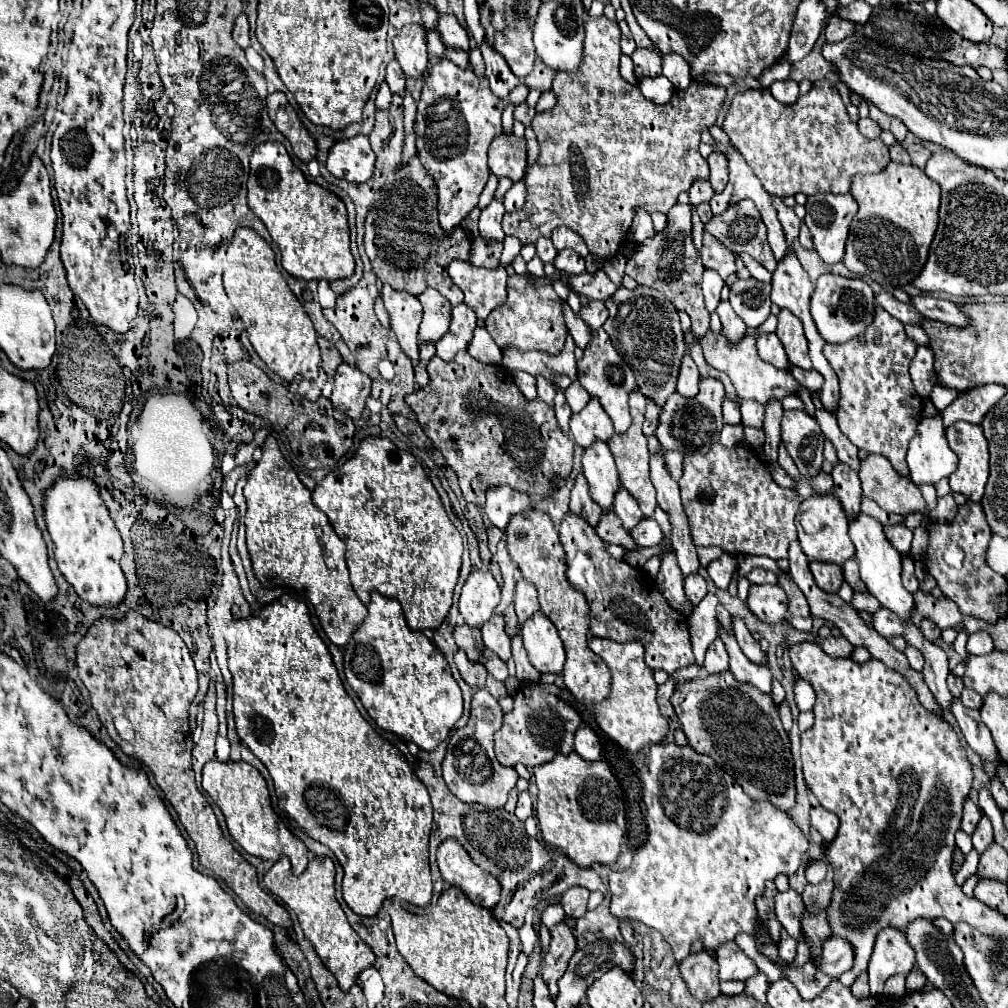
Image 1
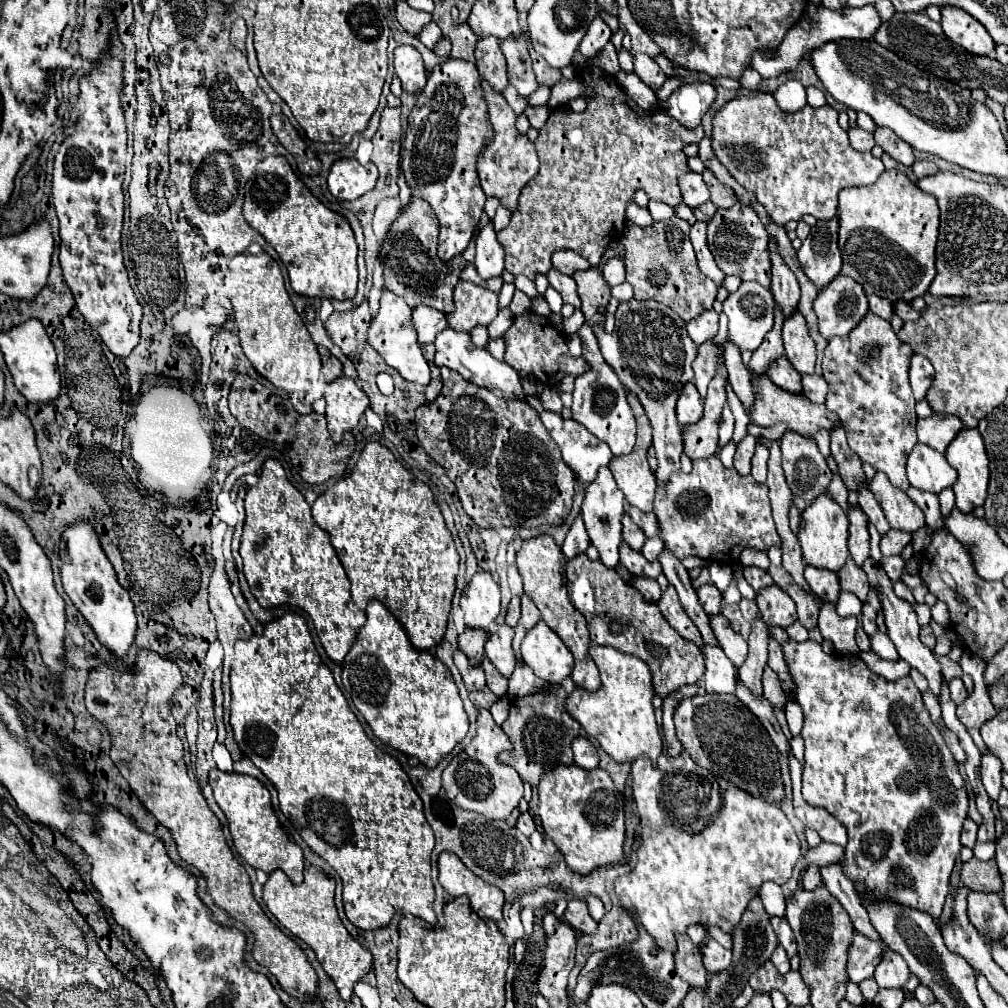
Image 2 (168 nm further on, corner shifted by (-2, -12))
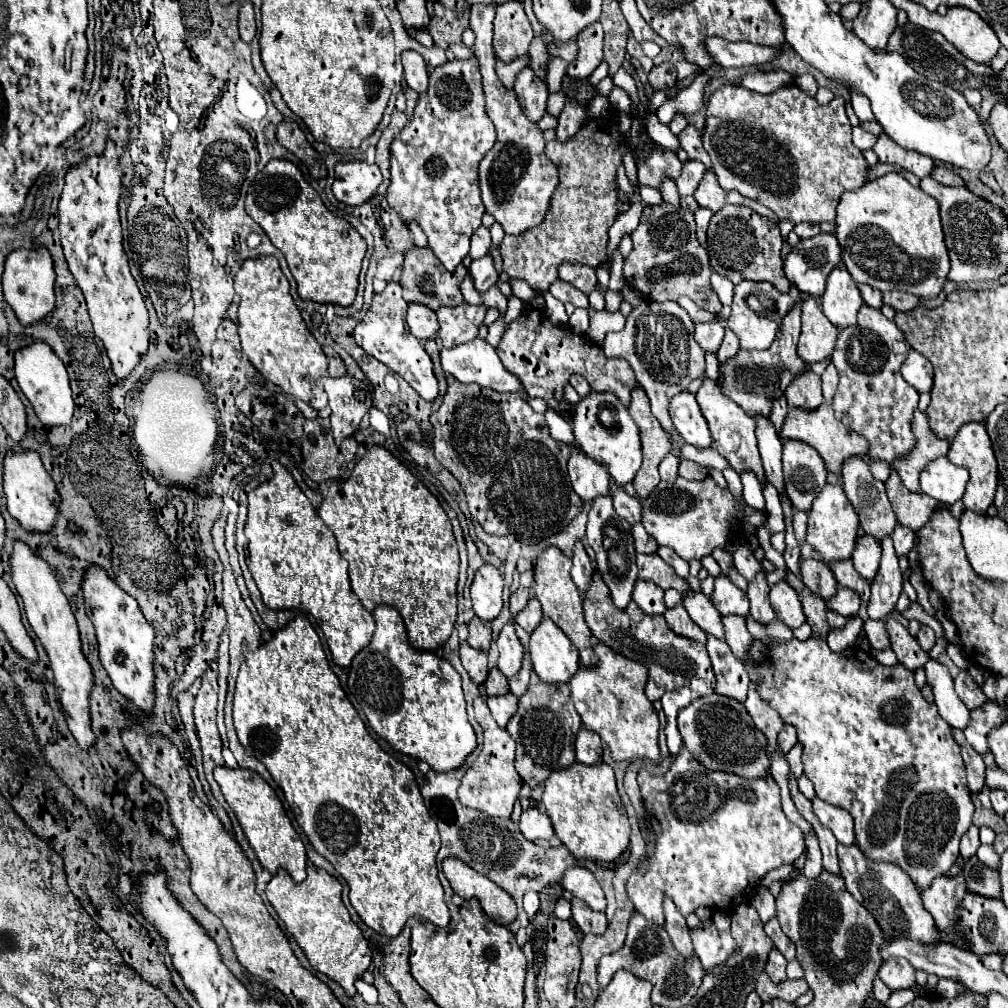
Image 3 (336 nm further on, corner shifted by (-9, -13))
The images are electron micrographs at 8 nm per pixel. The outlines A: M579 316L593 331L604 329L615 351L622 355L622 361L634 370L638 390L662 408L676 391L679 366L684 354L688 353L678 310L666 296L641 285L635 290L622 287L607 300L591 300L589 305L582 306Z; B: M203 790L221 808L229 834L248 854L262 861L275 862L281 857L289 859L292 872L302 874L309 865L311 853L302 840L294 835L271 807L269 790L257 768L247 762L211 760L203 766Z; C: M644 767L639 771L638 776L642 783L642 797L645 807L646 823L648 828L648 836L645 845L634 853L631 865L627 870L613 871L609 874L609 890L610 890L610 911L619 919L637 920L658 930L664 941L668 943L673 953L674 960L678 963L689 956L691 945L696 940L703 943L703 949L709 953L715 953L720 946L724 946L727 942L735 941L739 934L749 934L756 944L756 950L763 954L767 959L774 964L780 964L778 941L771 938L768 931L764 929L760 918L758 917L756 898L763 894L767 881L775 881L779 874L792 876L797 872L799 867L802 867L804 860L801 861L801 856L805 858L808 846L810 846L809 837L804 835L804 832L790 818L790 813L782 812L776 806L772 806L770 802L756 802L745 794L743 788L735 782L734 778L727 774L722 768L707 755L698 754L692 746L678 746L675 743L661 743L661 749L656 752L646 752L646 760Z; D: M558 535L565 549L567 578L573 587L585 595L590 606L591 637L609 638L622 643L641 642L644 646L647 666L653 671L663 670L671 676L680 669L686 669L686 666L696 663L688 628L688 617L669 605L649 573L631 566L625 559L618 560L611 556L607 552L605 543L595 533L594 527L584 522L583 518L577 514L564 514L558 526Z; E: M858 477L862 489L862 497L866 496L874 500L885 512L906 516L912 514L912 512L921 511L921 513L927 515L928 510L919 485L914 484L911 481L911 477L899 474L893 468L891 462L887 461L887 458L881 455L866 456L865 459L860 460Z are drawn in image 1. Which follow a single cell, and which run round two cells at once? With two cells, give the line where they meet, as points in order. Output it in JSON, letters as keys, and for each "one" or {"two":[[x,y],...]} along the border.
{"A":{"two":[[604,301],[608,316],[602,327]]},"B":"one","C":"one","D":"one","E":"one"}

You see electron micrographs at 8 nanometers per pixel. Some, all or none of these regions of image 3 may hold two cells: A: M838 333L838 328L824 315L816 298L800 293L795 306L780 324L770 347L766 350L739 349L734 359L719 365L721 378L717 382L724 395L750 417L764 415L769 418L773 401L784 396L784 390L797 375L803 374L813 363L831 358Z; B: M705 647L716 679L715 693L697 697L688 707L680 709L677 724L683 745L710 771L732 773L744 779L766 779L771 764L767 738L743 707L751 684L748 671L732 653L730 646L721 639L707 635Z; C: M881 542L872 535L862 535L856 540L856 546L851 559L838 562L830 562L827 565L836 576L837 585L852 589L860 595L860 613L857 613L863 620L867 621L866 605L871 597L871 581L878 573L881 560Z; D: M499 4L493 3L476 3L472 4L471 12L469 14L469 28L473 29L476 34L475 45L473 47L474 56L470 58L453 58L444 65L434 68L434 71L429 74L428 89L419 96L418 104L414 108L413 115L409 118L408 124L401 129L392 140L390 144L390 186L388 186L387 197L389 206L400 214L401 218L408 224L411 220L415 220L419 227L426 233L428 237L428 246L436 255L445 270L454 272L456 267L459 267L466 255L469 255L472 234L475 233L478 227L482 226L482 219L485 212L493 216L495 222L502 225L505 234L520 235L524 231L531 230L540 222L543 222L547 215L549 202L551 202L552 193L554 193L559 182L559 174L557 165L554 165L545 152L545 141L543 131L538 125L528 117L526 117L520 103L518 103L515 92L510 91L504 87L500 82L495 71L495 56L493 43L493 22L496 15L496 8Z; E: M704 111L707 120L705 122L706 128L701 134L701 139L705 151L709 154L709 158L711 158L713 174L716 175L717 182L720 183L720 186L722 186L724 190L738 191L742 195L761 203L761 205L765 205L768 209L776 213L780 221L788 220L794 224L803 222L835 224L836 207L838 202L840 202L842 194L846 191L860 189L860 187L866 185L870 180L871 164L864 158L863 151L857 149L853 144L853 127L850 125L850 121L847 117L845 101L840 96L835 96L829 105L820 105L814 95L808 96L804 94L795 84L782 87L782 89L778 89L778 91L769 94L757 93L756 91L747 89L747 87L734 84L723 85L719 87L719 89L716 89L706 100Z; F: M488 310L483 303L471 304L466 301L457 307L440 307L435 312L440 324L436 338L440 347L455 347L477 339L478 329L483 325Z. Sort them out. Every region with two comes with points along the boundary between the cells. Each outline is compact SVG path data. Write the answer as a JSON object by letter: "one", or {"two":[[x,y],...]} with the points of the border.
{"A":{"two":[[809,296],[801,304],[800,331],[796,344],[796,353],[807,367]]},"B":{"two":[[715,693],[726,697],[729,696],[742,702]]},"C":{"two":[[851,559],[853,567],[870,582]]},"D":{"two":[[475,56],[484,109],[496,133],[493,144],[477,166],[478,188],[485,211]]},"E":"one","F":"one"}

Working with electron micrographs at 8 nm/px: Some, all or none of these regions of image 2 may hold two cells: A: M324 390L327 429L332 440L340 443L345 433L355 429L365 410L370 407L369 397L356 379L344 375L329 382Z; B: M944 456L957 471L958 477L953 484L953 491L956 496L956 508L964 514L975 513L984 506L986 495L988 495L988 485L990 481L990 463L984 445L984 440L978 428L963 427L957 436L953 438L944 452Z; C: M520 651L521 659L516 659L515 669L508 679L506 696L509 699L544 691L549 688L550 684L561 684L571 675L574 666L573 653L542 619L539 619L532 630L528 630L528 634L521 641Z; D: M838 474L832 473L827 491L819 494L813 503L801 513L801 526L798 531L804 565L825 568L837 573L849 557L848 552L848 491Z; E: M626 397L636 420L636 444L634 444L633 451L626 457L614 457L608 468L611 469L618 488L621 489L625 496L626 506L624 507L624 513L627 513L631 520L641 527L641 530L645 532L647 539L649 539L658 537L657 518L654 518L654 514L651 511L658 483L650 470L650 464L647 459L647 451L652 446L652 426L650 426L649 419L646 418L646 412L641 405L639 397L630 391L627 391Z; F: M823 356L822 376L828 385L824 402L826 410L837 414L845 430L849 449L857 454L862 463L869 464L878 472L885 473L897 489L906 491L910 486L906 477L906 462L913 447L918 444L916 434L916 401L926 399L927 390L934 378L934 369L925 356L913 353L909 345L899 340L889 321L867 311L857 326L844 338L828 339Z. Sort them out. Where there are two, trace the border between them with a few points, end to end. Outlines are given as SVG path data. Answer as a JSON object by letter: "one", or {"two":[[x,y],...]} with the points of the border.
{"A":"one","B":"one","C":{"two":[[520,659],[534,673],[549,684]]},"D":{"two":[[827,491],[836,503],[847,515]]},"E":{"two":[[626,503],[632,504],[645,512],[650,511]]},"F":{"two":[[914,353],[909,358],[907,375],[913,397],[916,400]]}}

